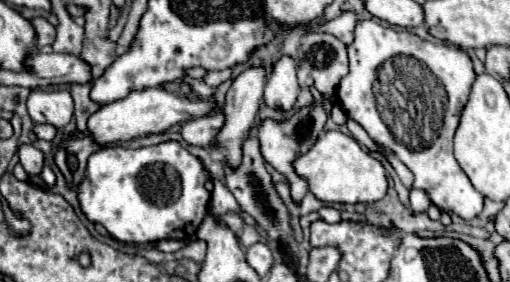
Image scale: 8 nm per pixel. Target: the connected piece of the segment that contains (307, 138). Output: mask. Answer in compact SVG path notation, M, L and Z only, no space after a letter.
M310 106L310 108L302 108L300 112L296 112L290 120L286 122L274 122L274 120L264 120L260 124L260 130L258 130L258 136L260 136L260 148L264 152L264 160L276 168L278 172L282 172L288 180L290 180L290 186L292 186L292 198L298 202L304 192L308 190L308 184L304 178L300 178L294 170L294 162L296 158L300 158L302 154L306 154L312 144L316 142L318 134L322 132L324 128L324 122L326 122L326 112L320 108L320 106Z

